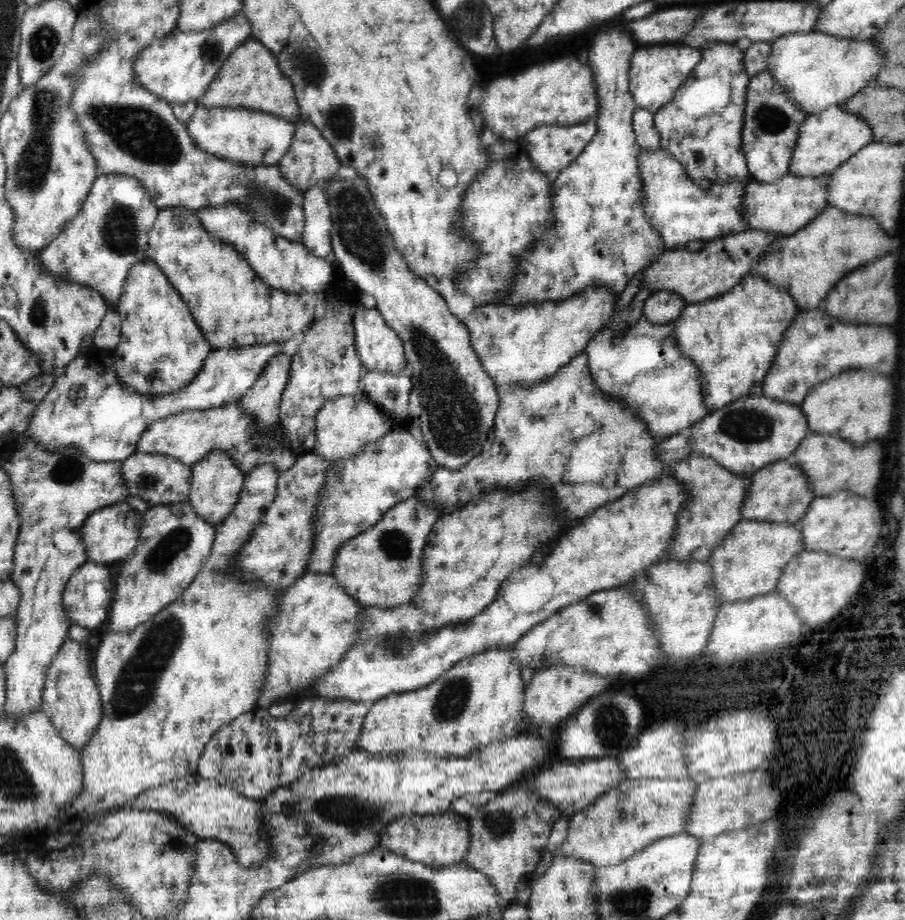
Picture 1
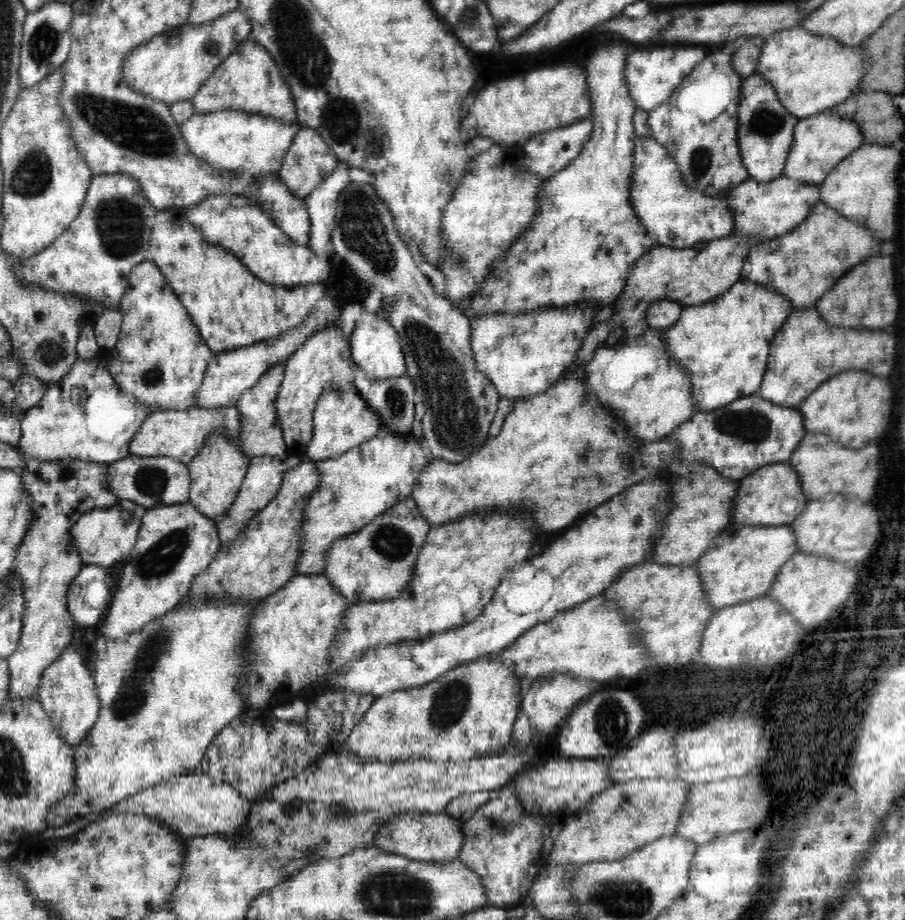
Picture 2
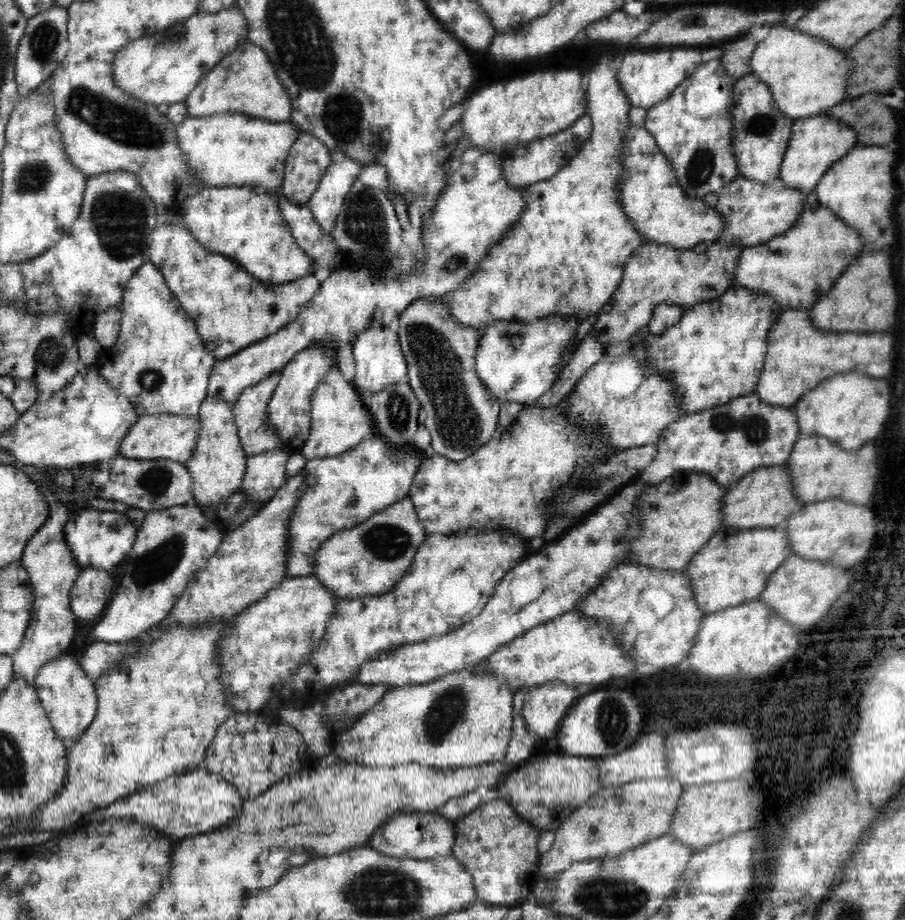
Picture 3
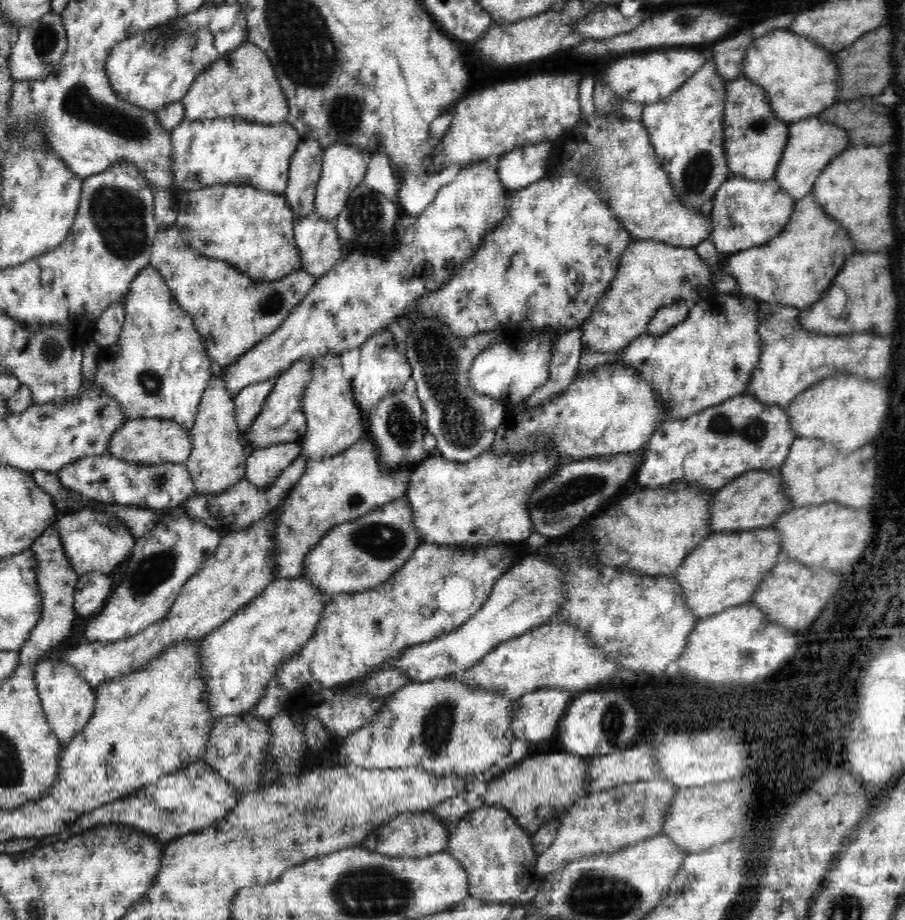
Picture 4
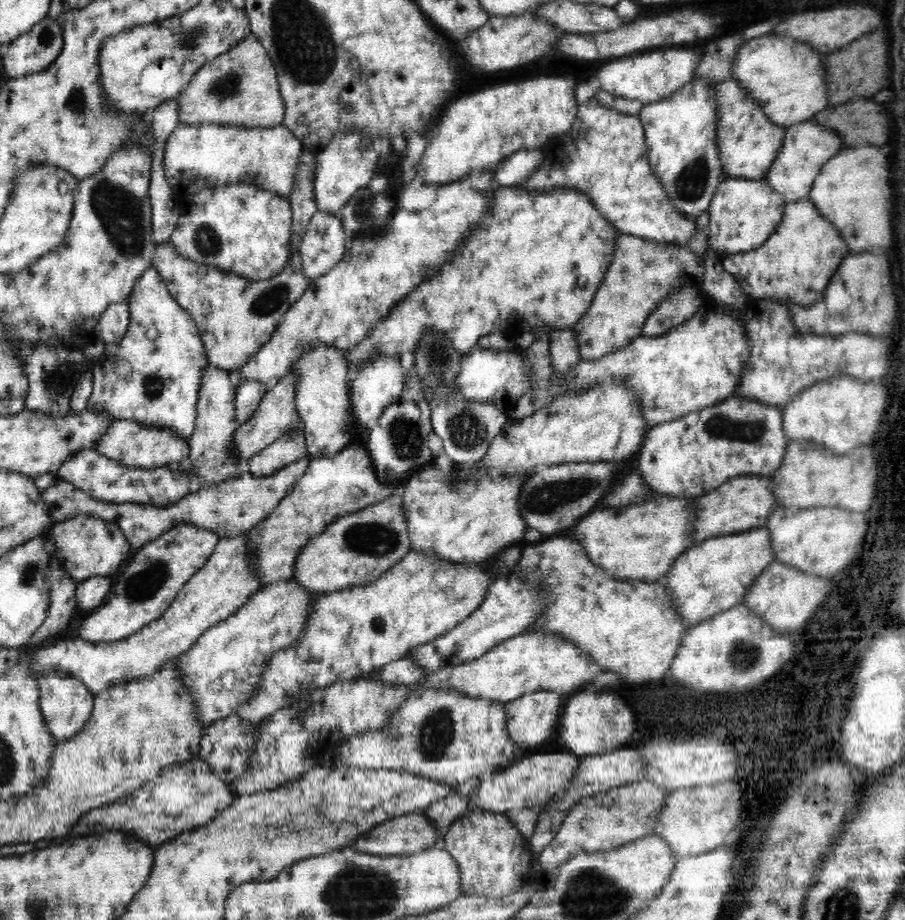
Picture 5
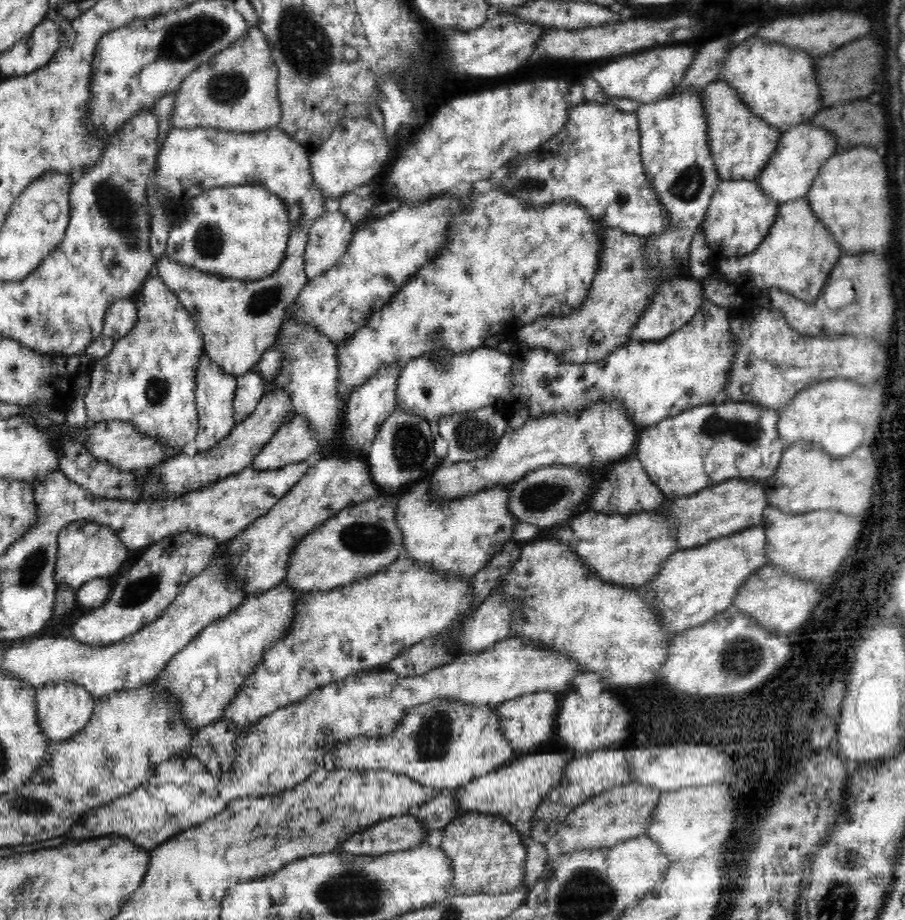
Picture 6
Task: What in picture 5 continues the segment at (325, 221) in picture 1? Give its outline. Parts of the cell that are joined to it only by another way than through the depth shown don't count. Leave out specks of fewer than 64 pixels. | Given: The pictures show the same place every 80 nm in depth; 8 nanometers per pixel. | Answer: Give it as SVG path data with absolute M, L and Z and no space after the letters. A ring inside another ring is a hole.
M337 134L332 142L318 151L318 166L315 166L315 201L317 210L330 215L338 215L339 210L356 194L359 188L368 185L377 168L378 153L373 142L360 134Z

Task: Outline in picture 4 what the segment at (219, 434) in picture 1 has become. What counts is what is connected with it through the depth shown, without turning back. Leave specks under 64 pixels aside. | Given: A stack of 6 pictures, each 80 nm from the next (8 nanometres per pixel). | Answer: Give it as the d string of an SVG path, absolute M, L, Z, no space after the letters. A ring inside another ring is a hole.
M136 418L124 423L124 426L111 438L109 454L127 462L156 464L174 462L184 464L192 450L191 429L185 428L175 420L167 418Z

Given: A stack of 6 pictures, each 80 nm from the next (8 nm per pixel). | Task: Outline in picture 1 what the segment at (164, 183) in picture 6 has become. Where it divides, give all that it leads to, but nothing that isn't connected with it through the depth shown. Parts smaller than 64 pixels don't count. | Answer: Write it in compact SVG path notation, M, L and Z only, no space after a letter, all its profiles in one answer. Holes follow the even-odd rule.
M197 105L187 122L196 145L218 158L242 165L273 166L293 144L296 126L284 118L244 107L204 107Z

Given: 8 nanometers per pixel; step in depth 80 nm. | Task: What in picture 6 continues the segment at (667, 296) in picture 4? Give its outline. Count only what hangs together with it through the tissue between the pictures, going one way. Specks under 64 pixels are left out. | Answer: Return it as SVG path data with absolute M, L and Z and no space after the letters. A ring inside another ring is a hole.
M606 228L603 230L603 240L605 240L605 247L599 256L600 266L598 266L590 292L587 294L587 299L583 302L583 305L569 317L541 318L522 327L516 334L521 344L547 348L556 353L556 356L562 362L566 363L596 362L618 350L618 347L630 340L630 333L634 330L638 319L645 313L647 306L654 298L657 288L664 281L676 277L684 277L684 279L692 277L689 258L682 269L667 270L658 267L658 265L652 265L649 256L647 256L647 237L626 234L622 229Z

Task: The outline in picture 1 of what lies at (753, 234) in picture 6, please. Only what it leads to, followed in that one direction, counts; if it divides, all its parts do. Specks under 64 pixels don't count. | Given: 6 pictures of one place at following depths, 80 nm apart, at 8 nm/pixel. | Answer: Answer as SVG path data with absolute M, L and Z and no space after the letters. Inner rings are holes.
M788 174L777 181L759 182L752 179L747 186L743 210L749 220L749 228L765 230L782 236L796 234L809 225L829 204L829 182L832 176L798 177Z

